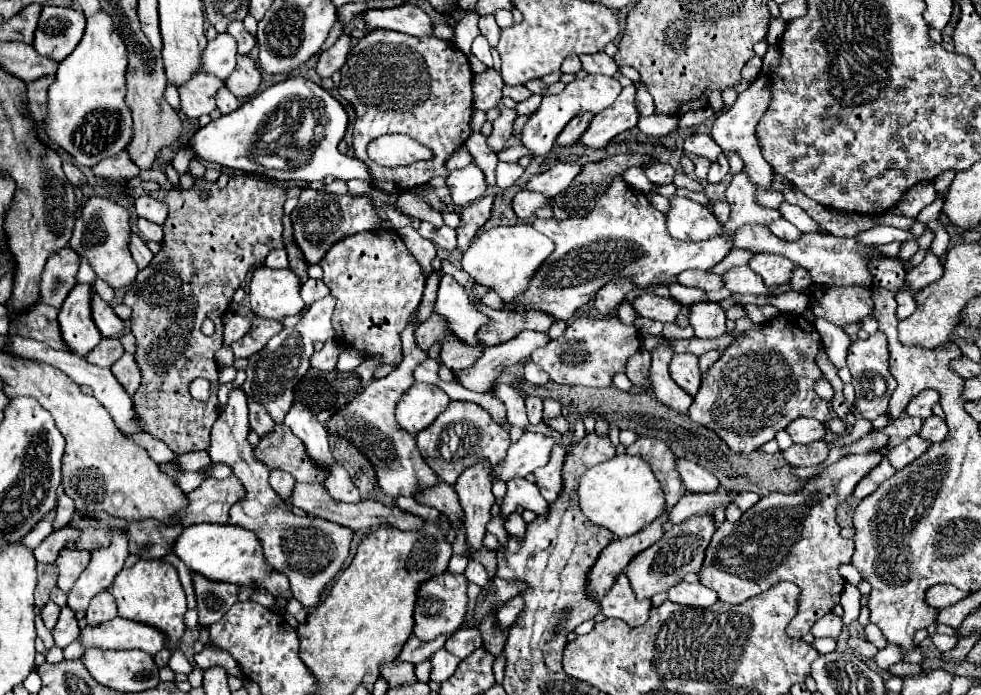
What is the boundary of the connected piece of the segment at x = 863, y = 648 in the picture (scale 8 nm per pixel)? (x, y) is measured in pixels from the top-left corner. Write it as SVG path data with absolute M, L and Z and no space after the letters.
M849 636L847 644L849 644L849 648L851 648L857 656L863 656L863 658L875 658L875 654L879 652L879 650L875 650L875 648L873 648L873 644L871 644L871 642L867 642L867 640L863 640L863 638Z

